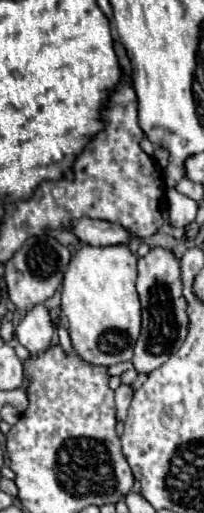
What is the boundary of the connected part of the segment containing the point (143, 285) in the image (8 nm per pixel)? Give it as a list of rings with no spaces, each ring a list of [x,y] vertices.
[[[163,247],[151,249],[145,257],[139,257],[137,263],[137,293],[143,305],[143,327],[141,335],[135,343],[133,353],[133,369],[137,373],[149,373],[155,367],[163,365],[181,345],[187,337],[187,313],[185,313],[185,299],[183,299],[183,287],[181,287],[181,269],[175,255]]]

